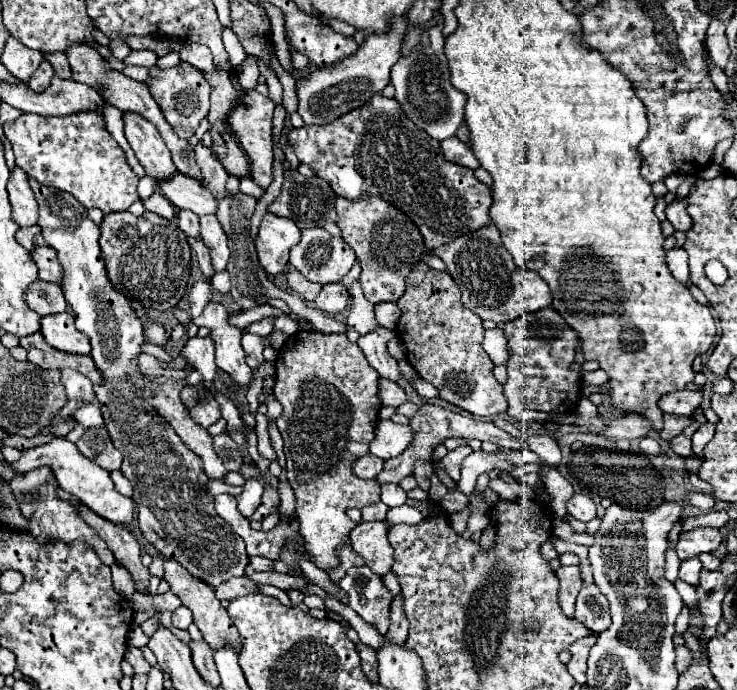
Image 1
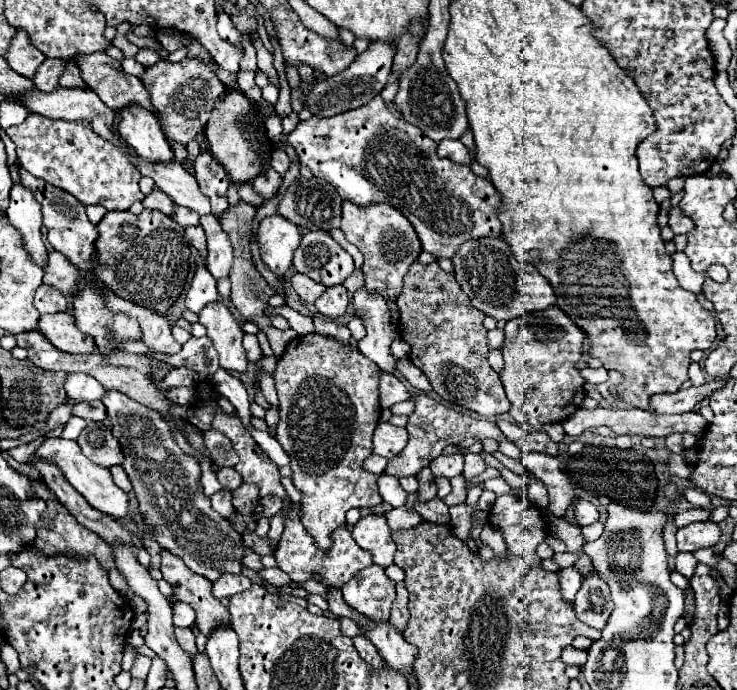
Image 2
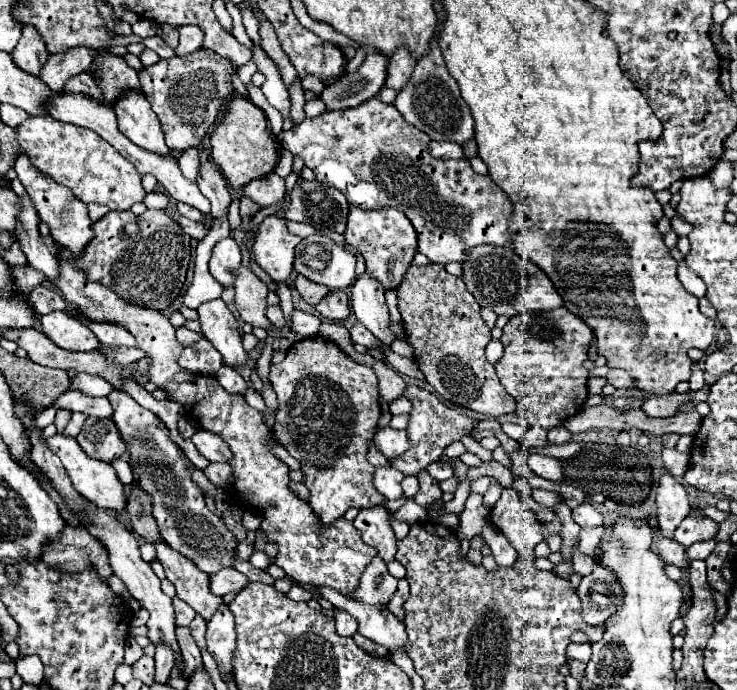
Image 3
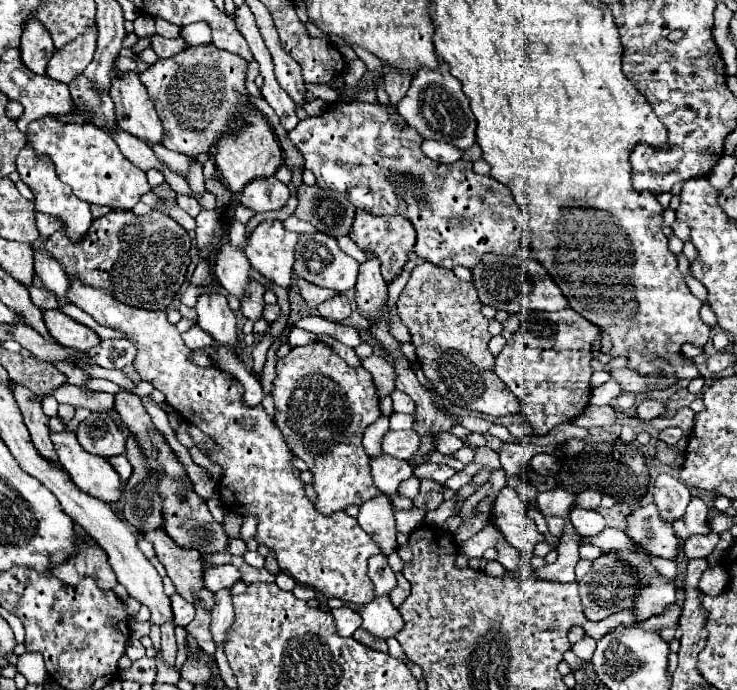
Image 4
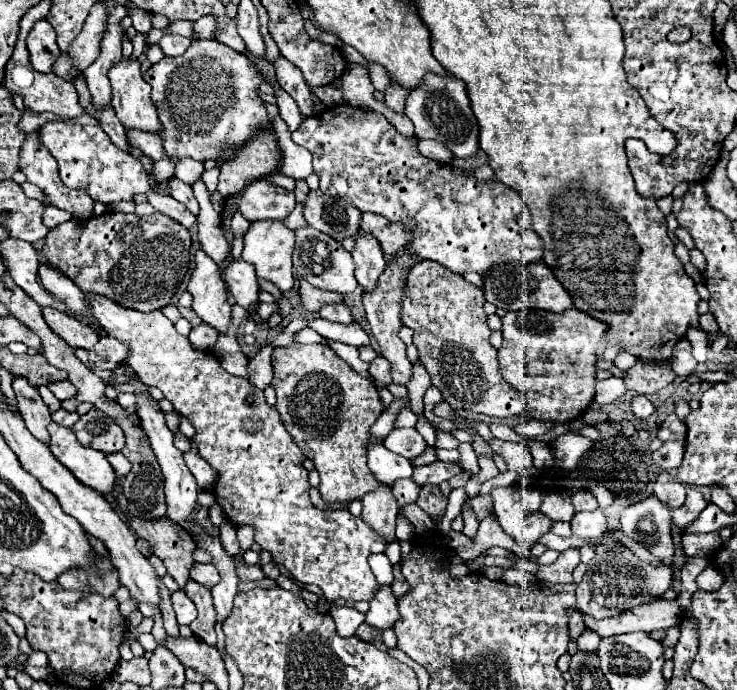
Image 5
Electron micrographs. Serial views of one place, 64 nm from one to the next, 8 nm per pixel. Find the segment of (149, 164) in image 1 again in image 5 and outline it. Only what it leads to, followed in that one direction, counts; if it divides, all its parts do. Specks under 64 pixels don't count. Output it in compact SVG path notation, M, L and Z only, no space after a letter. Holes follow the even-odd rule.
M120 58L108 72L112 106L126 128L158 132L160 122L150 100L150 84L142 80L138 58Z

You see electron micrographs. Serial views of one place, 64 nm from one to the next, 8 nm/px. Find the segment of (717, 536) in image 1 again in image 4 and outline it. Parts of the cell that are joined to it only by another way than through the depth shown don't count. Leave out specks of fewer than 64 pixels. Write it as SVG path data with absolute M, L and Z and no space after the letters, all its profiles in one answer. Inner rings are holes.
M692 496L690 504L686 508L686 514L672 522L676 536L686 540L692 534L708 534L710 530L706 526L706 512L708 512L706 502L698 496Z

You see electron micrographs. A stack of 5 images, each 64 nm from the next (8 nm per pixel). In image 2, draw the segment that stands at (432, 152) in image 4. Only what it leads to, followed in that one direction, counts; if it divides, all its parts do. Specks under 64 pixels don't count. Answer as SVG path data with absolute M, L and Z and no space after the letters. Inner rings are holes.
M442 140L438 144L438 156L448 158L448 160L458 162L458 164L470 164L472 162L470 152L466 150L466 146L460 140Z

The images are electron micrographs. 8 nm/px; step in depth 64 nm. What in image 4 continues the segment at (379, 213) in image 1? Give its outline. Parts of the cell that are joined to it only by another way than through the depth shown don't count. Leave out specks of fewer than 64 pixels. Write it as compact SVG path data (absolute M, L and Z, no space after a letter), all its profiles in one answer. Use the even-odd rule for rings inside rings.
M356 210L356 220L352 224L350 238L360 246L360 250L372 250L380 256L382 276L386 282L390 282L400 274L402 266L408 262L408 254L412 252L416 242L416 232L410 220L406 220L404 216L376 216L364 210Z

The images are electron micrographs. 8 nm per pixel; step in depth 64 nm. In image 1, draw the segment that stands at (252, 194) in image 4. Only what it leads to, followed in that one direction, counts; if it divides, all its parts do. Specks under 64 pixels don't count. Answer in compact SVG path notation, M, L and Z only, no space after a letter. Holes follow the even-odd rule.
M244 92L240 106L236 106L230 116L228 116L228 124L230 130L238 136L240 146L246 150L246 154L252 160L252 180L256 180L256 184L266 190L272 184L272 162L274 162L274 154L272 154L272 114L274 114L274 102L266 96L260 96L258 92Z

